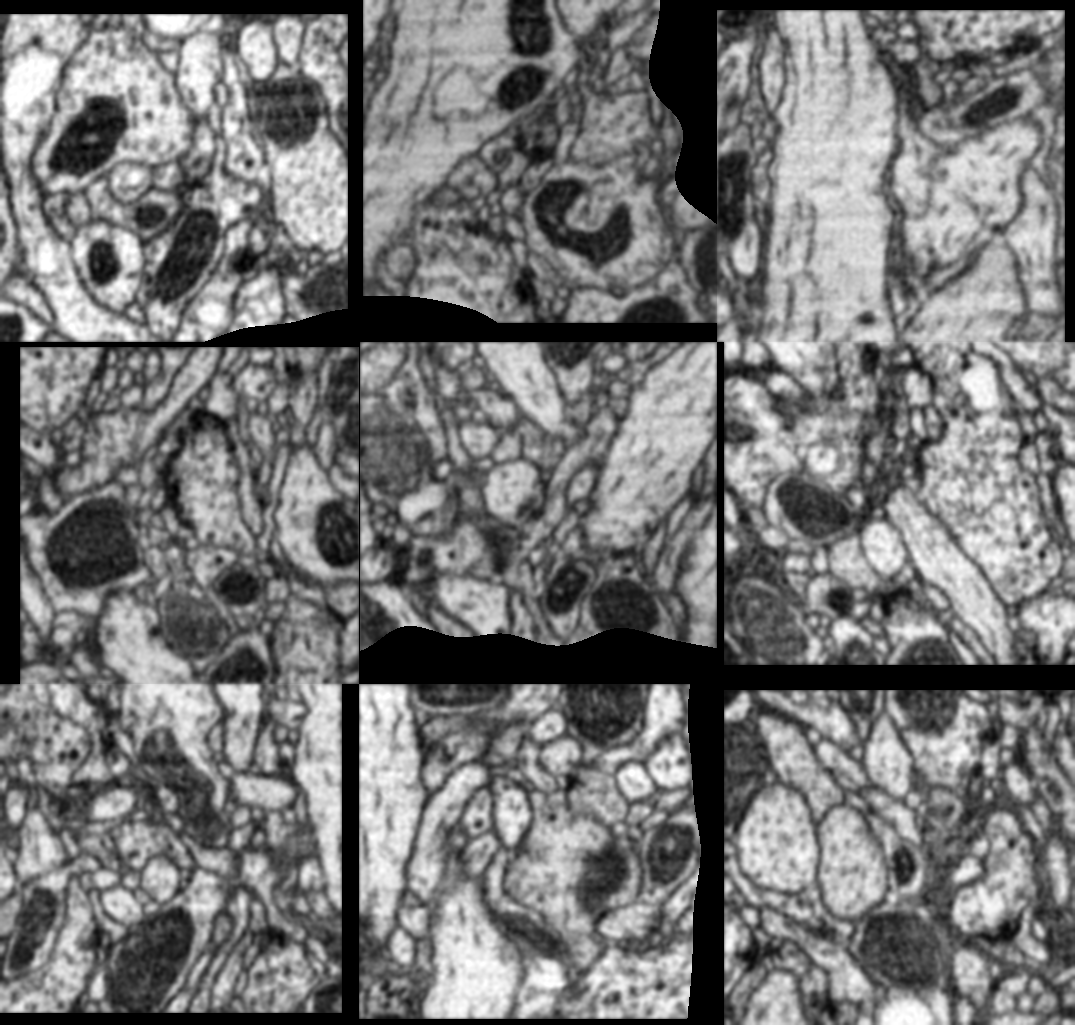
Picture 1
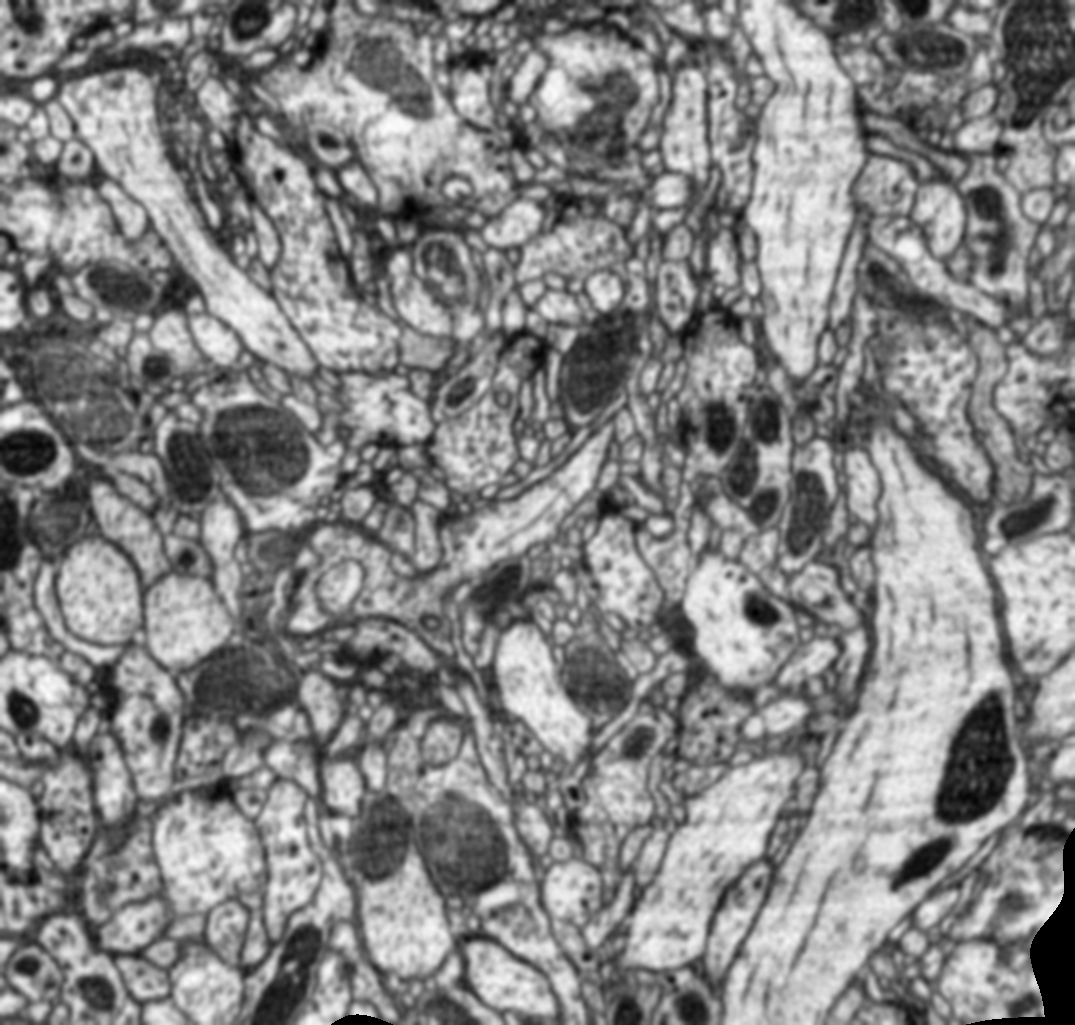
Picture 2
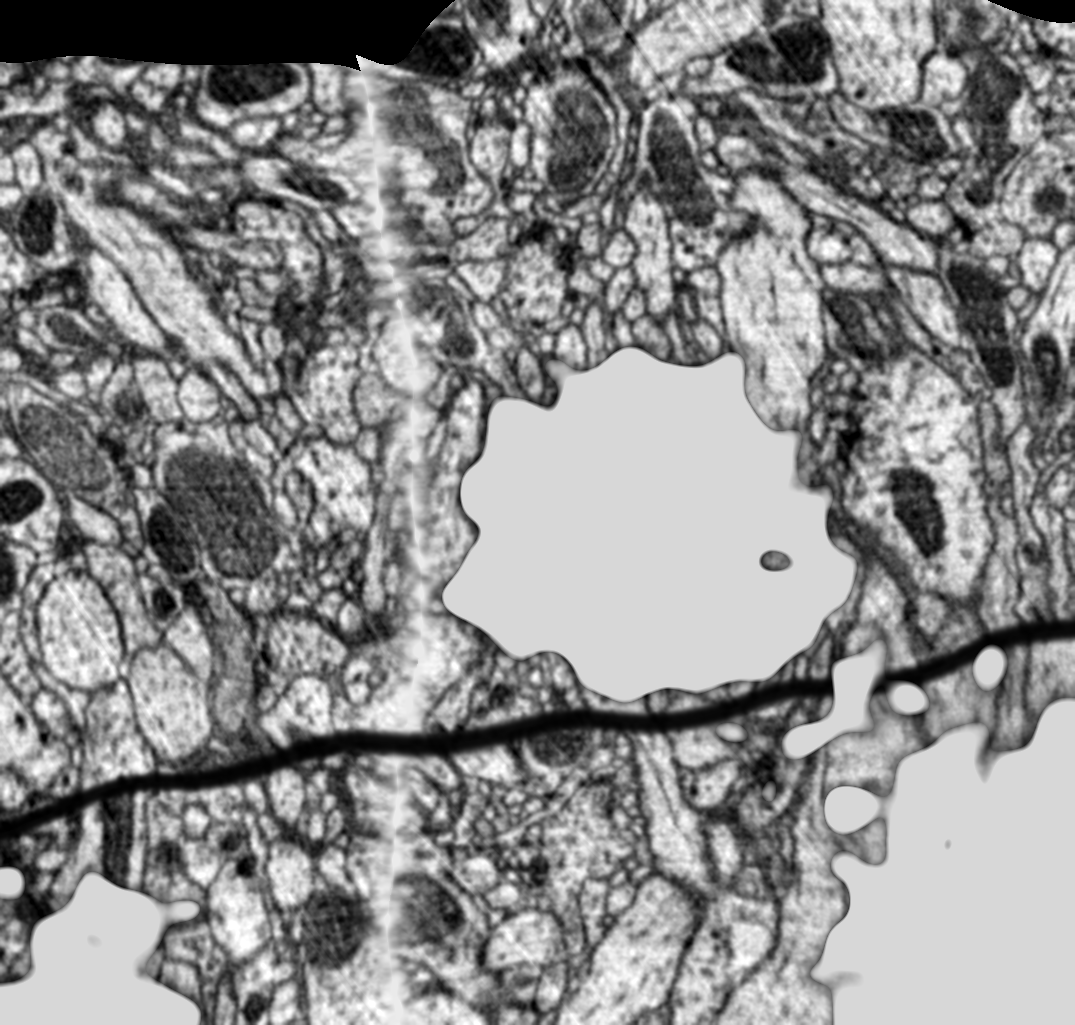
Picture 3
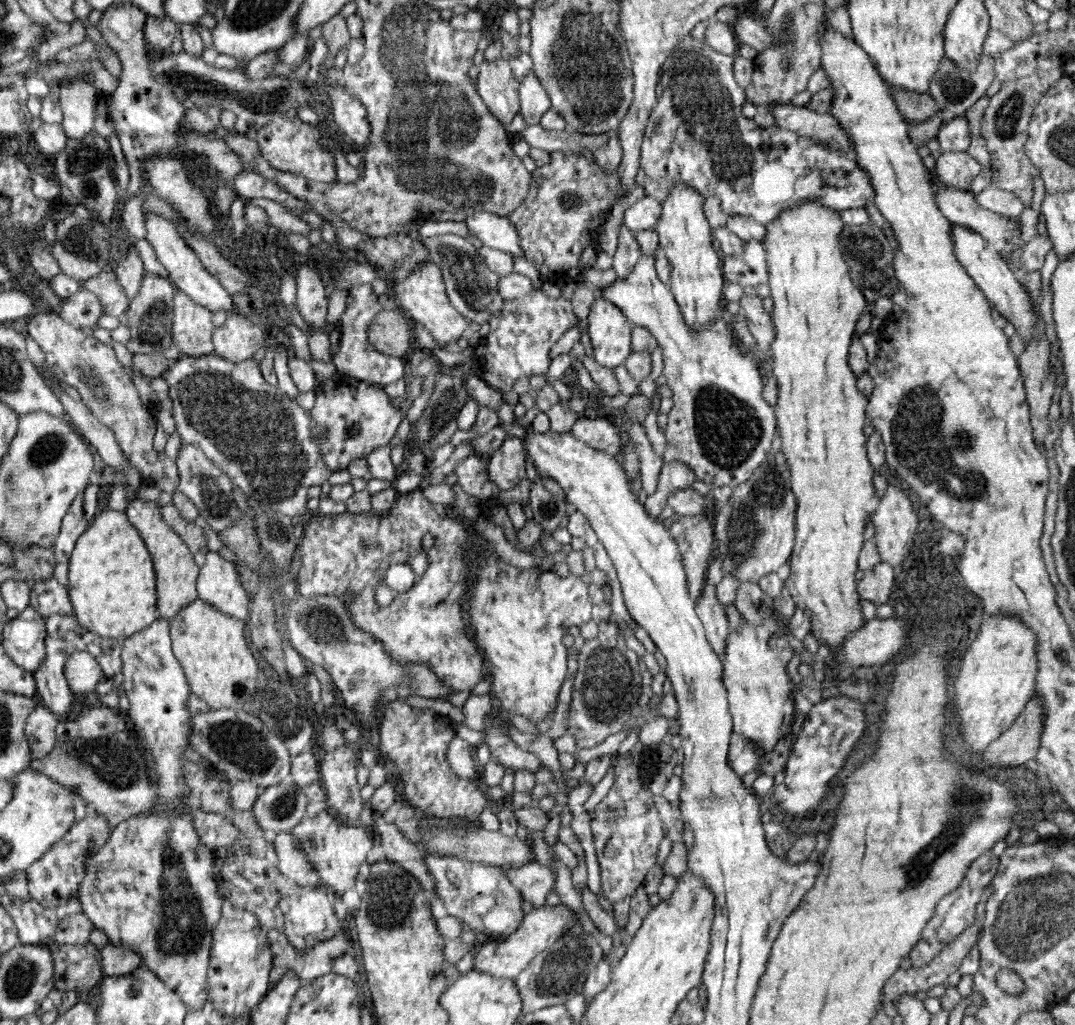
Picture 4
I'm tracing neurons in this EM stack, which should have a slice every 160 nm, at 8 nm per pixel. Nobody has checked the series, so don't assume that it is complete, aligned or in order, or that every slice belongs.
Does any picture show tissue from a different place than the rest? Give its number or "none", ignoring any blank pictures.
none

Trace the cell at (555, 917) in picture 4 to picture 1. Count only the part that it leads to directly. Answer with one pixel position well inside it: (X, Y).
(514, 491)

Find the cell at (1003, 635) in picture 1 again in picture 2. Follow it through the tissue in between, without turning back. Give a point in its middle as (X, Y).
(116, 113)

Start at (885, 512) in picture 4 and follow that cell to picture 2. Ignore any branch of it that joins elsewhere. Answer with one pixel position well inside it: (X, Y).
(864, 479)

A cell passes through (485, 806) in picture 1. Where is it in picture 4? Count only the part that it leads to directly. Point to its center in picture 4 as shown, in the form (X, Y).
(697, 135)

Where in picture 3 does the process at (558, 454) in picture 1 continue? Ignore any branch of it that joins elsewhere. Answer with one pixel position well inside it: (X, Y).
(582, 847)

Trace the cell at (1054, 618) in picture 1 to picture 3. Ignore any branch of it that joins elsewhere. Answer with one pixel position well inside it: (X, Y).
(343, 490)

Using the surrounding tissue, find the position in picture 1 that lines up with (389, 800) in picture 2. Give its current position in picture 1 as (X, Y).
(303, 88)

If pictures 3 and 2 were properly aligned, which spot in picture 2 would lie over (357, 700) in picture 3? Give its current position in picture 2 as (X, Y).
(394, 573)

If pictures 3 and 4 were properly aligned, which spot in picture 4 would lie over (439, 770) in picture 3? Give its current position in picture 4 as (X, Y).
(494, 731)

